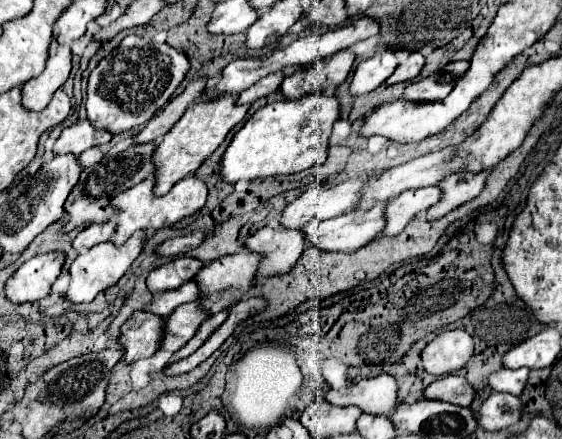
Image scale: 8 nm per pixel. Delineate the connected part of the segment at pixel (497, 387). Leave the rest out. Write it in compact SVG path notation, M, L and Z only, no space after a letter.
M499 369L487 377L487 383L493 391L521 395L521 391L525 389L525 383L527 383L527 375L529 375L529 369L515 369L515 371Z

